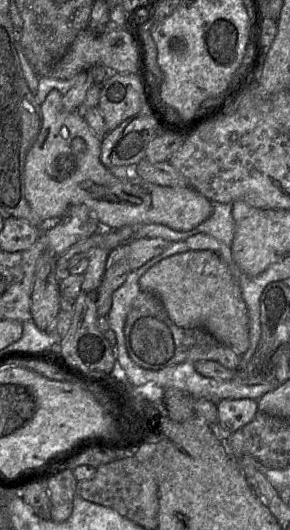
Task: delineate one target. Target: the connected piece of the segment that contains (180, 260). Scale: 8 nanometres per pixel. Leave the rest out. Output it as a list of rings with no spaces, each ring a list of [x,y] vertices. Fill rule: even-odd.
[[[188,250],[151,267],[139,280],[140,291],[156,295],[178,327],[203,329],[239,355],[249,349],[249,317],[241,289],[220,256],[211,250]]]

